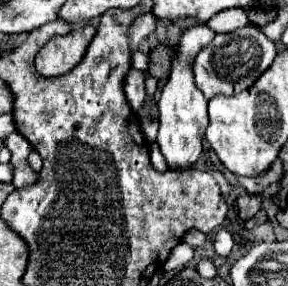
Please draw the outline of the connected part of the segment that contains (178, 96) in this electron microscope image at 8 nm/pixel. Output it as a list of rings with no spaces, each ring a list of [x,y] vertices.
[[[206,24],[190,26],[182,32],[172,56],[170,76],[162,88],[162,96],[158,102],[160,132],[156,140],[170,168],[188,168],[198,160],[202,152],[202,138],[208,126],[208,110],[206,110],[208,104],[204,94],[194,84],[194,58],[198,56],[200,50],[204,50],[212,42],[212,38],[214,38],[214,32]]]

